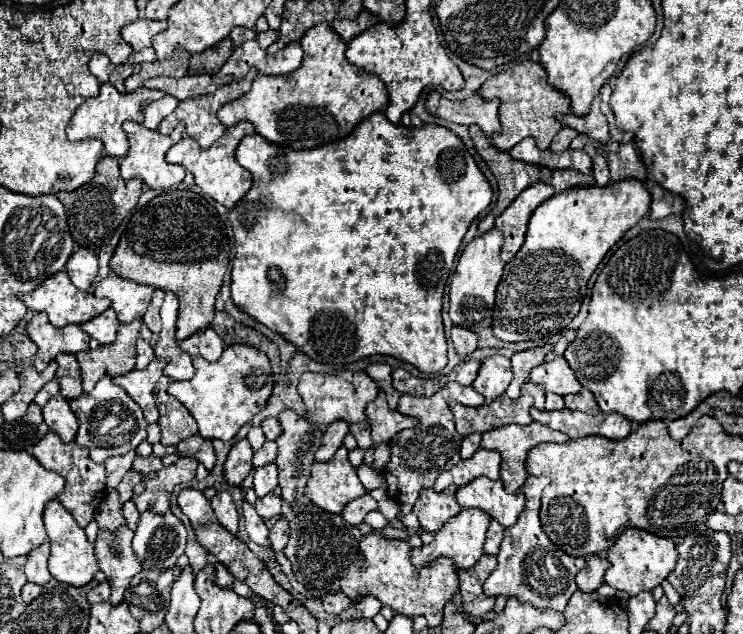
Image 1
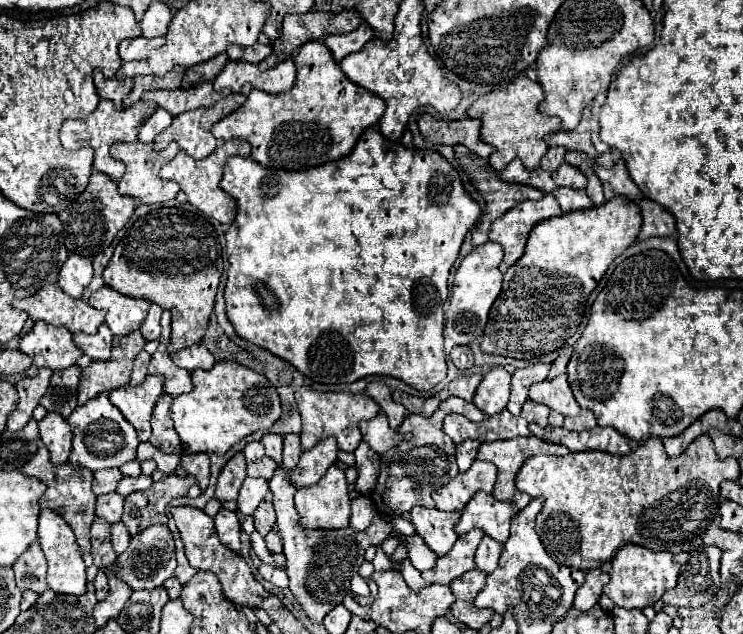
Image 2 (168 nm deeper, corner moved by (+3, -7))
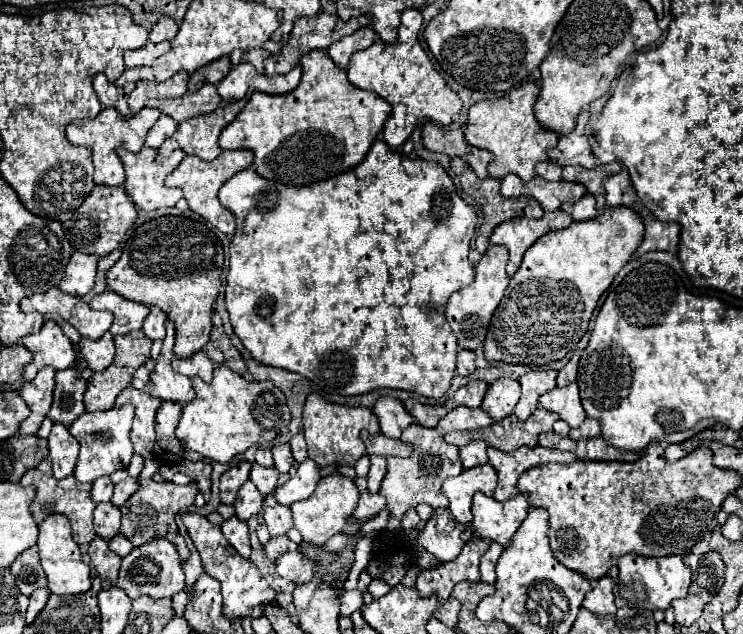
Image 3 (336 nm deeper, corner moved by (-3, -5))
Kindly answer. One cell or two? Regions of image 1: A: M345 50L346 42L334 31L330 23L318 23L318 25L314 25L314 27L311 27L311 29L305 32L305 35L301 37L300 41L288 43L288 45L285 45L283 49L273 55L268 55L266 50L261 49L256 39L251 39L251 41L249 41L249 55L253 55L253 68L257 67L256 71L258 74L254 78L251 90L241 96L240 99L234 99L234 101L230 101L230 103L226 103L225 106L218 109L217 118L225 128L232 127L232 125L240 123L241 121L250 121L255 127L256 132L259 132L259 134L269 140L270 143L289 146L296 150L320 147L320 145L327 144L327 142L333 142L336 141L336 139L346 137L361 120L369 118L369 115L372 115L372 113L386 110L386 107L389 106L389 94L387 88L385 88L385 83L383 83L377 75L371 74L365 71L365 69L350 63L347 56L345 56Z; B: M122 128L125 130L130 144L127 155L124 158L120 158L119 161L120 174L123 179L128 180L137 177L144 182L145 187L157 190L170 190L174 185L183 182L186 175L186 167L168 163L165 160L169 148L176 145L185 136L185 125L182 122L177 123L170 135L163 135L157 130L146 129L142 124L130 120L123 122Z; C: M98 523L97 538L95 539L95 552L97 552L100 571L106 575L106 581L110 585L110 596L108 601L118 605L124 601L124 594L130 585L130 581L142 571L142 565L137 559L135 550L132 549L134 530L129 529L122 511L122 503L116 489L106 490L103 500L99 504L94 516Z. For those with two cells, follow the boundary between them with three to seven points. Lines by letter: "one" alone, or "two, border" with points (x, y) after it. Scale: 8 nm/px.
A: two, border (300, 41), (299, 44), (303, 54), (302, 62), (295, 70), (286, 74), (258, 74)
B: one
C: two, border (126, 524), (121, 524), (113, 530), (100, 529)

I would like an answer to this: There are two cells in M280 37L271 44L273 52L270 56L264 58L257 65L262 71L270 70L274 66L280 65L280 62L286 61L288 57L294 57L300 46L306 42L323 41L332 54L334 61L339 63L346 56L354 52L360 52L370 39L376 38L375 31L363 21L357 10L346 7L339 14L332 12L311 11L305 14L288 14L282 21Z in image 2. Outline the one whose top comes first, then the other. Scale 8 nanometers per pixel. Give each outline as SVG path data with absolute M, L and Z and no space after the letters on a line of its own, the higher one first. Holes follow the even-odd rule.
M346 7L344 11L339 14L332 12L311 11L305 14L288 14L282 21L282 28L280 37L271 44L273 52L270 56L264 58L257 65L262 71L270 70L274 66L280 65L280 62L286 61L288 57L294 57L298 52L300 46L305 45L306 42L323 41L329 34L346 34L355 30L362 23L363 19L358 14L357 10L352 10Z
M367 22L362 23L354 31L346 34L329 34L323 39L334 61L339 63L346 56L354 52L360 52L370 39L376 38L375 31Z

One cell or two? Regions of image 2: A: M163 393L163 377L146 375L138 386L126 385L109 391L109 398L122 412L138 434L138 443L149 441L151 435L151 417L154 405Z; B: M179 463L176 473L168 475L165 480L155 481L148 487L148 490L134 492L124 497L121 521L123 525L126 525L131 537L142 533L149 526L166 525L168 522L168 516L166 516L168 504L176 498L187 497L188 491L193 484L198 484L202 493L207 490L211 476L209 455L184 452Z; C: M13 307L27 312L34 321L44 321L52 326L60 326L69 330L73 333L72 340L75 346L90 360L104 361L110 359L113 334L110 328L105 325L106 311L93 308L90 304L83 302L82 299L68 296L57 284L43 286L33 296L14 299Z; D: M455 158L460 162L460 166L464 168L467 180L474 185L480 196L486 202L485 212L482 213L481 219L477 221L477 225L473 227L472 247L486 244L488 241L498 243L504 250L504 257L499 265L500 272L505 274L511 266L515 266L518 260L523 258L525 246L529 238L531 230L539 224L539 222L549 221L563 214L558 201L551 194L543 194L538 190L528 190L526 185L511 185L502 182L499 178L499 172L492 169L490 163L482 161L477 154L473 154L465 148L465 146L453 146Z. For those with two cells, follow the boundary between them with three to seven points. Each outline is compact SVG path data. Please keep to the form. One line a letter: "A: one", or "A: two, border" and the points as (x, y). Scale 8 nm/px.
A: one
B: two, border (174, 473), (180, 475), (192, 474), (197, 483)
C: two, border (104, 323), (94, 333), (81, 331), (73, 333)
D: two, border (545, 194), (540, 199), (521, 201), (499, 216), (487, 231), (489, 240)

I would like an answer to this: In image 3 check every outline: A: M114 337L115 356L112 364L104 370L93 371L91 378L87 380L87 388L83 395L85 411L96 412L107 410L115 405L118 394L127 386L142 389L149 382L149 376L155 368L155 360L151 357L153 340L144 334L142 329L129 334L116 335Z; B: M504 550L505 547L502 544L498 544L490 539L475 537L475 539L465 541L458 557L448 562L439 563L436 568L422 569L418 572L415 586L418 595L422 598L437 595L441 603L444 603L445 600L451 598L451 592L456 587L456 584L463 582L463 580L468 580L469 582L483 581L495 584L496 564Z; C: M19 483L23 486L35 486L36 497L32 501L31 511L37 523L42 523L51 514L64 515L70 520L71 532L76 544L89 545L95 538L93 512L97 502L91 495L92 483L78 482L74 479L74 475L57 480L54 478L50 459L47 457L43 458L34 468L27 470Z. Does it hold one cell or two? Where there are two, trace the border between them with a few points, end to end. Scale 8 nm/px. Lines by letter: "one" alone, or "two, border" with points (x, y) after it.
A: two, border (150, 357), (133, 372), (130, 379), (131, 384)
B: two, border (491, 541), (478, 564), (481, 580)
C: one

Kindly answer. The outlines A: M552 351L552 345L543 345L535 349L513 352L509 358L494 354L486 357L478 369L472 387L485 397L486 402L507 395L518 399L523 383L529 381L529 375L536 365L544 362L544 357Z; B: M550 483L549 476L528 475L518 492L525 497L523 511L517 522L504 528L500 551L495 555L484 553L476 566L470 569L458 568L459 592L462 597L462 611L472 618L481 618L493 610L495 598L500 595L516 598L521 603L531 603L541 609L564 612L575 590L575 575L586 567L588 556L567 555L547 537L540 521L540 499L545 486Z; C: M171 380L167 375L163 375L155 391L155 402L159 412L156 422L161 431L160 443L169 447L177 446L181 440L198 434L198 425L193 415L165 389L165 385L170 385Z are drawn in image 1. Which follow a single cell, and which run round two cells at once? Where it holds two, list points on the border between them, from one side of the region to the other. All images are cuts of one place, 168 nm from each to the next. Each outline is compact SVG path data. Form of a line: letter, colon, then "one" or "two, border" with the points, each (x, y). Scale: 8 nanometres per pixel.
A: two, border (510, 359), (512, 376), (510, 383), (504, 390), (504, 394)
B: two, border (496, 556), (497, 564), (482, 584), (482, 590), (486, 594), (495, 597)
C: one

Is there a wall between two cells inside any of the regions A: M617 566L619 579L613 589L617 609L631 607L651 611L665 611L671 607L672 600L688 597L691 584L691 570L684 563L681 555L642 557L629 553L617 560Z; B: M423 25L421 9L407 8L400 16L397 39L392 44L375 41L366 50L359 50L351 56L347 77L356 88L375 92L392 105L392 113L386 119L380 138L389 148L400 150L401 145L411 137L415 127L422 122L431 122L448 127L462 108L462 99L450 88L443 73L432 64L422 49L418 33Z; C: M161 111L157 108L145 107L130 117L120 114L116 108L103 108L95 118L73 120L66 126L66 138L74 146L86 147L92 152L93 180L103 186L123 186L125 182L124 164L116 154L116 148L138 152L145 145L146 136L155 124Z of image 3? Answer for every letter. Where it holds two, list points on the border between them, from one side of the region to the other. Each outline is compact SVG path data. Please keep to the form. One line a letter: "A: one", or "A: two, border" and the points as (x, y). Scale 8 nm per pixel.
A: one
B: one
C: one

